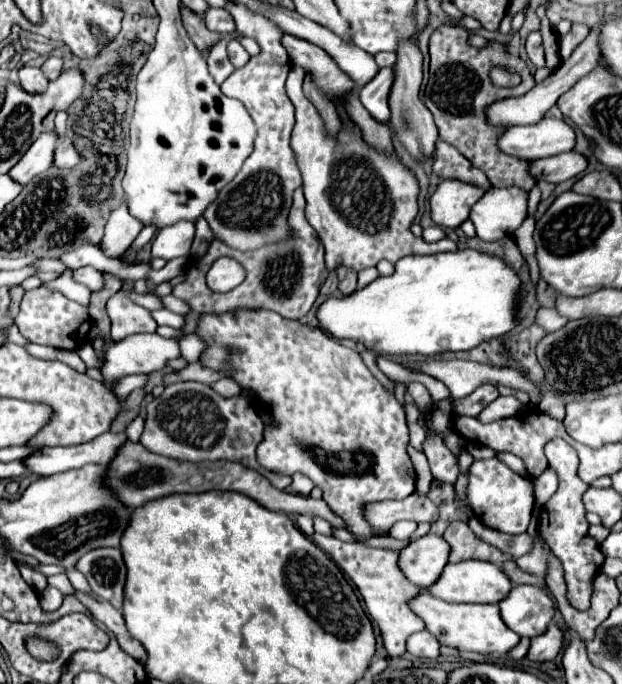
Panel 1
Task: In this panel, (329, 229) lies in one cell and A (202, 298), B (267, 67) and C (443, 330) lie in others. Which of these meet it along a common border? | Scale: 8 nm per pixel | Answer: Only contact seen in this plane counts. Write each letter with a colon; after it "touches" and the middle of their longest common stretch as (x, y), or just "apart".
A: touches (317, 235)
B: touches (293, 126)
C: touches (426, 254)

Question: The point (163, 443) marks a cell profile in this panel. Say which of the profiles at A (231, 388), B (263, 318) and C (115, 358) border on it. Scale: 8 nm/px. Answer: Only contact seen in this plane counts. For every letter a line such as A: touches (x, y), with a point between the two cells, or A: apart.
A: touches (220, 394)
B: touches (260, 464)
C: apart

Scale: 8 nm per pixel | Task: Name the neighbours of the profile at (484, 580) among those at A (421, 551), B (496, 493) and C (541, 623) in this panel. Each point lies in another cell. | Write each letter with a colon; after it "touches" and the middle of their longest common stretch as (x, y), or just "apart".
A: touches (439, 576)
B: apart
C: touches (505, 595)

